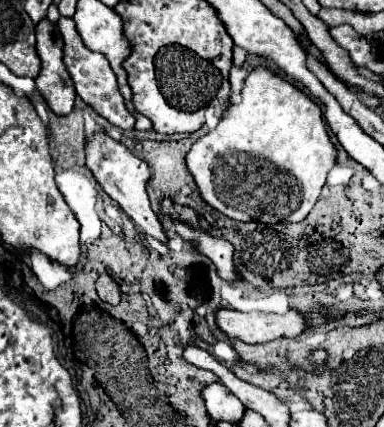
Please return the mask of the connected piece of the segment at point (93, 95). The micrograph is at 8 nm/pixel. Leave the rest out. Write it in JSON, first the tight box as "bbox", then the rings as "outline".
{"bbox":[57,16,135,130],"outline":[[[61,16],[57,24],[59,24],[59,32],[65,40],[65,66],[71,74],[71,78],[73,78],[77,96],[81,96],[89,106],[93,106],[111,124],[115,124],[123,130],[131,130],[135,126],[135,118],[123,104],[123,96],[119,94],[119,84],[117,84],[115,72],[111,70],[107,58],[103,58],[103,54],[91,52],[83,46],[83,40],[79,38],[79,32],[75,32],[75,20],[73,18]]]}

